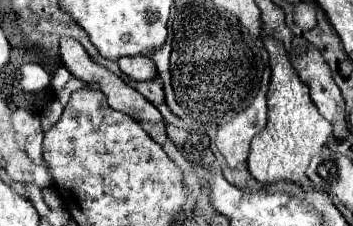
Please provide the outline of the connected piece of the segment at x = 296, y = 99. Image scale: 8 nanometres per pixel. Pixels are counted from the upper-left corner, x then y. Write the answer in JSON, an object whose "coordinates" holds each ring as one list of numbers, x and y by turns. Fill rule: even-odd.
{"coordinates":[[261,33,261,39,269,51,271,57,271,83,269,83,269,117,267,125,257,137,251,141,251,153,247,159,249,173,261,181,261,183,273,183,273,181,293,181,301,189,311,189,311,181,305,175,305,169,315,153,321,151,321,147,327,143,327,137,331,135,331,123,319,115,315,103,309,97,307,85,297,77,283,45,279,41,269,39,265,33]]}

